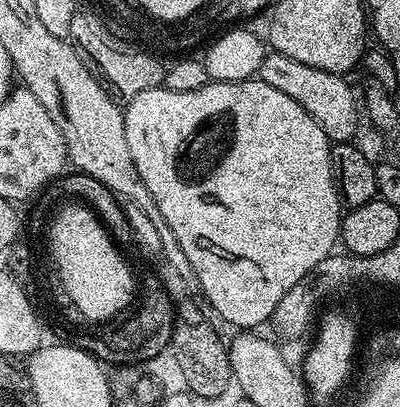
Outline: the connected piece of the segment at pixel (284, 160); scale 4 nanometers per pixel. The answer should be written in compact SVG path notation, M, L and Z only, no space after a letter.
M261 78L236 82L216 80L200 86L200 90L183 92L159 86L129 97L127 104L130 105L125 105L124 108L124 130L128 134L128 150L132 150L132 160L140 178L160 206L165 222L168 222L173 234L176 234L181 250L188 256L188 262L191 263L198 279L197 287L202 288L207 302L228 323L235 324L235 329L254 330L257 329L257 324L262 324L265 320L267 323L273 317L280 298L284 298L284 294L288 294L288 290L292 290L292 286L296 286L296 282L300 282L300 278L304 278L304 274L308 274L312 266L324 262L324 258L328 258L339 243L344 205L332 178L330 165L332 141L324 134L324 130L320 130L320 126L311 118L308 110L300 106L300 102L292 102L288 94L276 90L276 86L268 86L268 82L264 82Z

